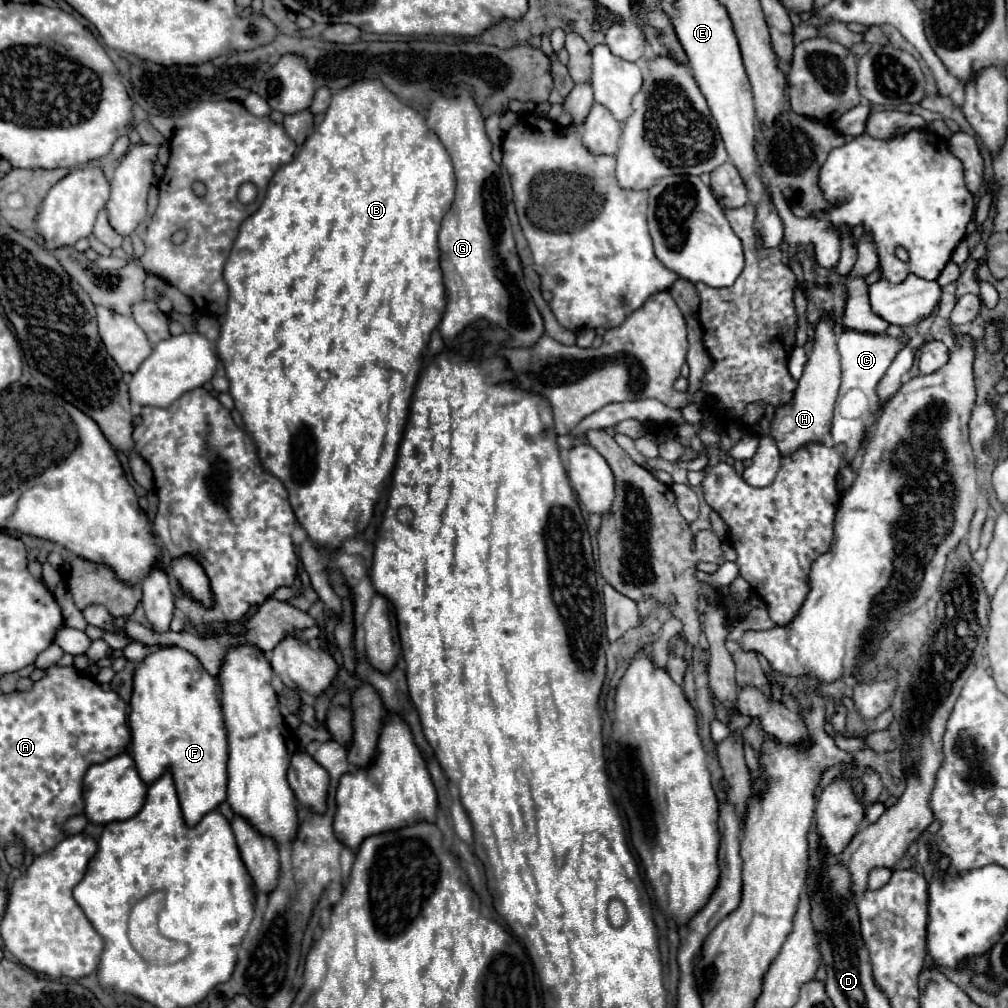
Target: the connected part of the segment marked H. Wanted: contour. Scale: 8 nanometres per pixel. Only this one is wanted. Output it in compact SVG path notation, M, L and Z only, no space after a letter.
M830 311L824 313L814 327L814 347L804 365L804 373L798 379L798 387L794 391L792 401L780 407L774 415L770 437L776 441L782 455L790 455L792 451L796 451L796 447L804 443L822 441L822 433L830 429L834 401L836 401L838 387L840 387L840 353L836 349L834 321L830 315L832 315Z

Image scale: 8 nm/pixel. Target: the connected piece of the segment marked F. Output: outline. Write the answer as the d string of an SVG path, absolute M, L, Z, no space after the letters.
M164 647L148 655L134 673L134 691L129 702L128 721L134 763L142 781L150 785L160 779L162 773L170 771L188 827L194 827L206 813L216 811L218 805L226 801L228 743L222 709L218 703L218 681L208 675L204 667L200 667L200 661L194 655L188 655L188 651L180 647Z

